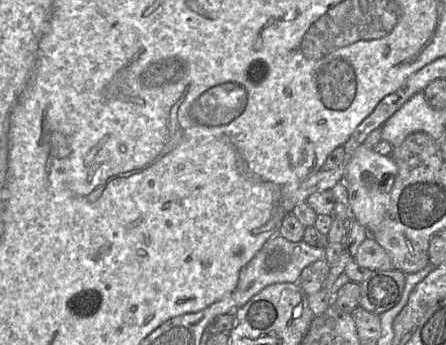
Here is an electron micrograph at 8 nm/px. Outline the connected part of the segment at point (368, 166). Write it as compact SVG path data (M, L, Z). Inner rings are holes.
M364 144L357 148L347 166L344 183L348 190L353 220L364 226L369 234L378 228L384 218L397 173L398 167L392 156L381 155Z

